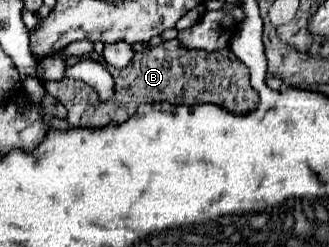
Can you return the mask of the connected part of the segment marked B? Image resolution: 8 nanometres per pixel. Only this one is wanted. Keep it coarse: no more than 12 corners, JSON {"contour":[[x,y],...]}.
{"contour":[[177,39],[107,69],[101,101],[77,79],[47,81],[71,127],[125,123],[141,103],[249,113],[259,95],[231,49]]}

